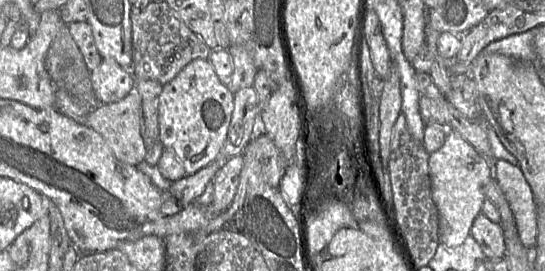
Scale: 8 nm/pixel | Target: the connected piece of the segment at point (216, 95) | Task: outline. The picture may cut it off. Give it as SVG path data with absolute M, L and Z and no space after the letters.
M208 59L188 63L169 83L159 98L159 140L172 150L187 175L192 175L219 158L234 109L234 94L221 83Z

